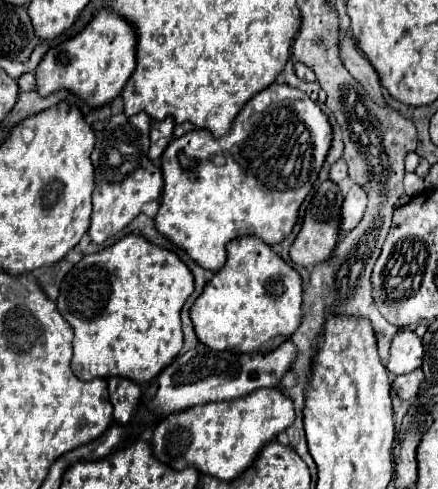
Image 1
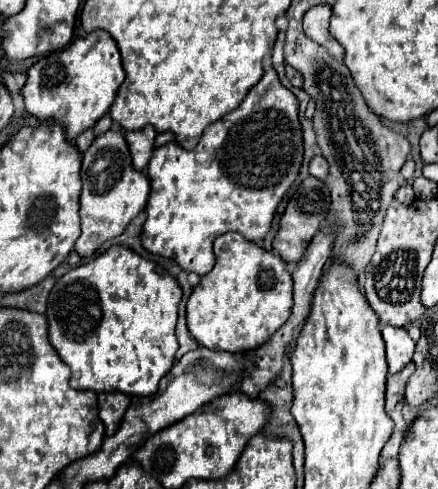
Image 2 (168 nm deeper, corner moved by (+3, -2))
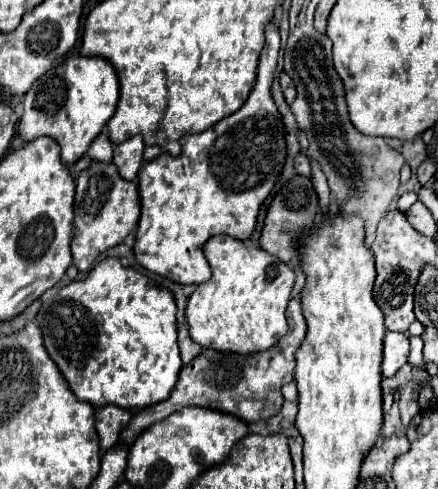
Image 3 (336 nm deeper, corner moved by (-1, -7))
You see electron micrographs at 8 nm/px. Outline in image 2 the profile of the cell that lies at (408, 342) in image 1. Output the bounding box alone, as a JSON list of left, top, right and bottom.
[382,325,416,373]

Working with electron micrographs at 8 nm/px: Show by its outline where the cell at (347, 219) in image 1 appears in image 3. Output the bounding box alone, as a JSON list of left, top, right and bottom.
[122,294,306,444]

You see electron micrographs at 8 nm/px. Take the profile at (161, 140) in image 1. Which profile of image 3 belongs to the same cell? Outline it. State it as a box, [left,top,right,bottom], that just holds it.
[114,134,144,180]

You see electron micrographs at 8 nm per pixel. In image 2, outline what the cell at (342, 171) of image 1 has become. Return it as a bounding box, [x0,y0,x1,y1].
[308,155,328,179]

